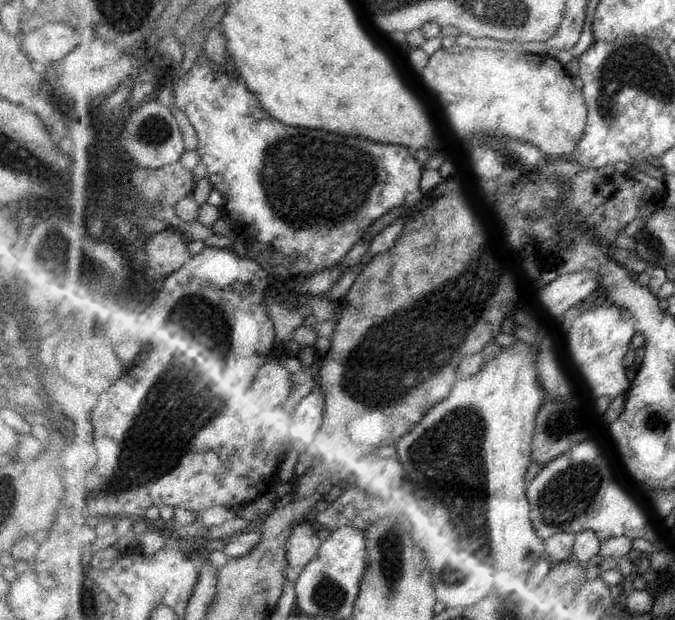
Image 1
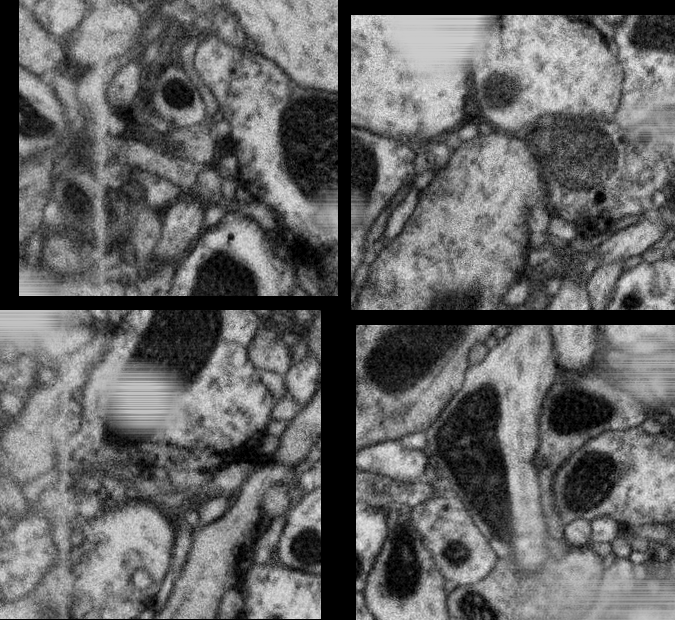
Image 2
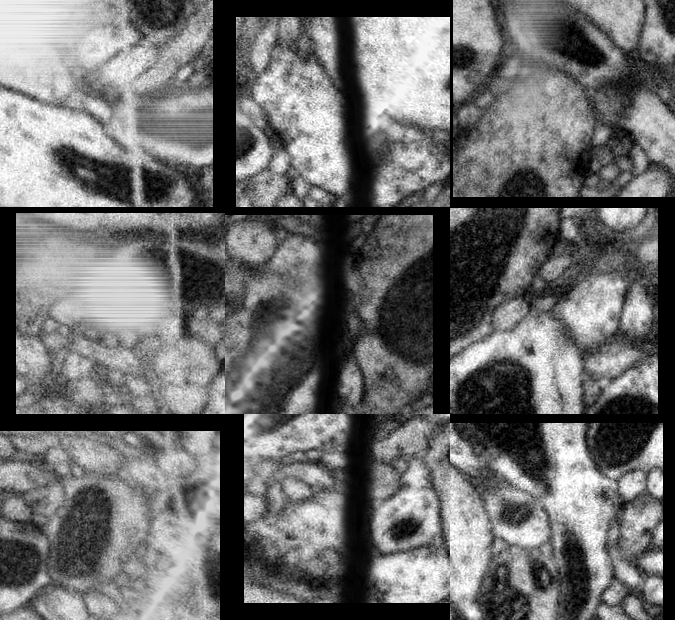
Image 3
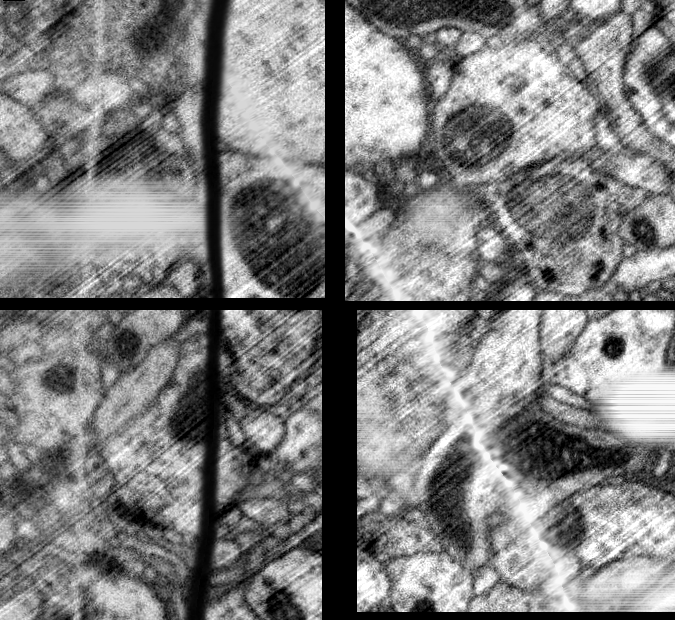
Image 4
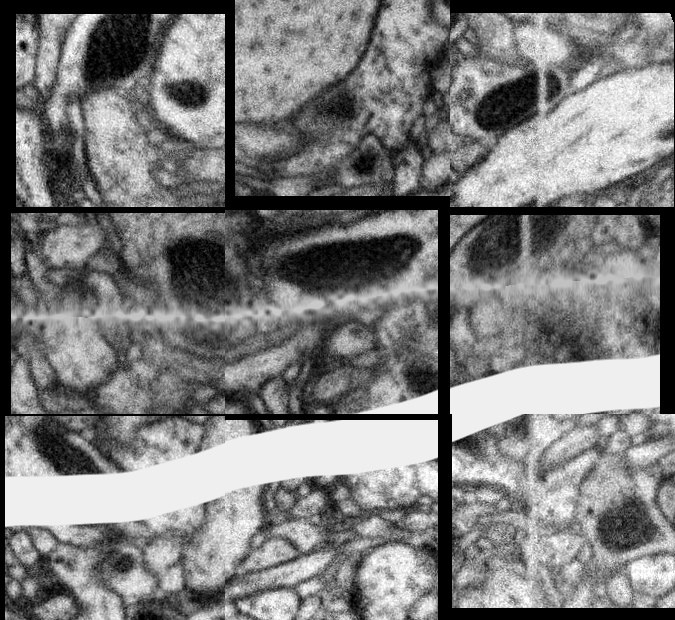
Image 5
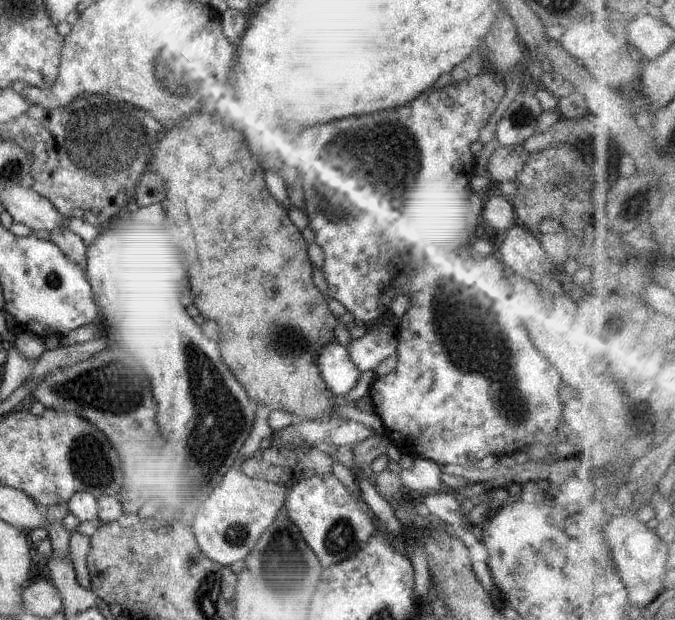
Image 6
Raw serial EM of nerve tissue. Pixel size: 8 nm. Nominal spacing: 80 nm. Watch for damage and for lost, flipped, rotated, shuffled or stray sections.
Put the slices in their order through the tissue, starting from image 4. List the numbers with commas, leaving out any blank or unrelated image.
4, 6, 2, 1, 3, 5

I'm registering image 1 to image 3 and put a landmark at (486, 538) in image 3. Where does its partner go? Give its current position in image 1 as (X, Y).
(432, 597)

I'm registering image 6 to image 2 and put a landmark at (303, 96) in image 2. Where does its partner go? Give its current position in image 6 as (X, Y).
(398, 117)

